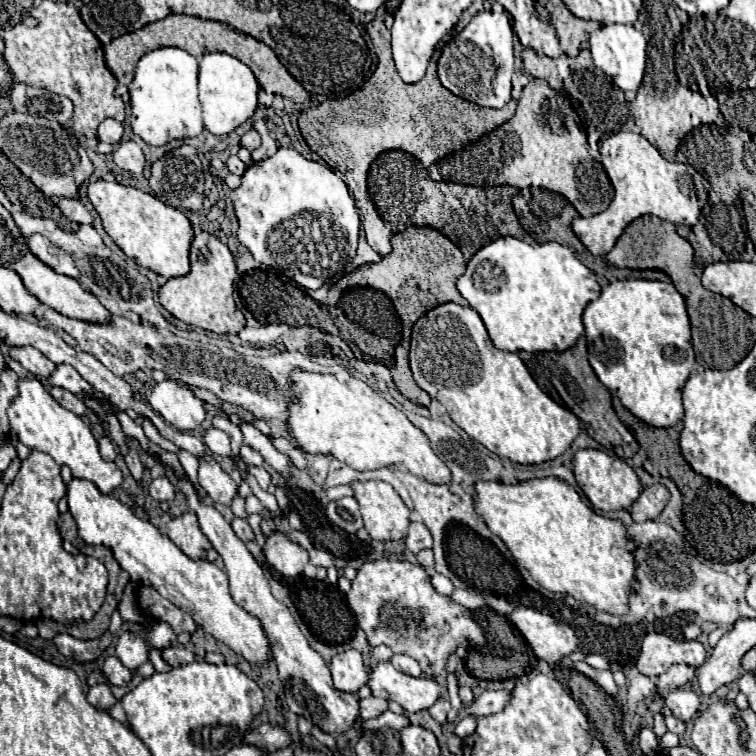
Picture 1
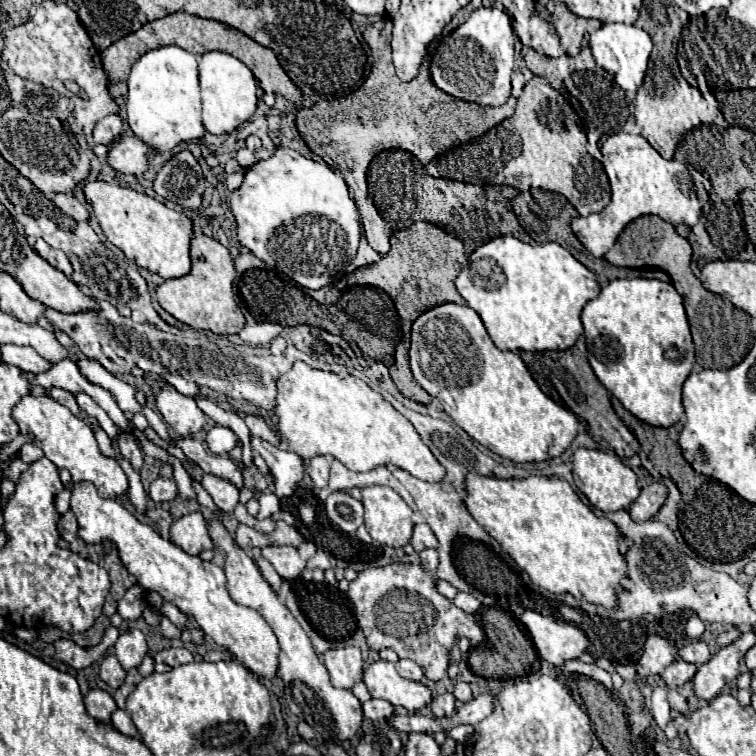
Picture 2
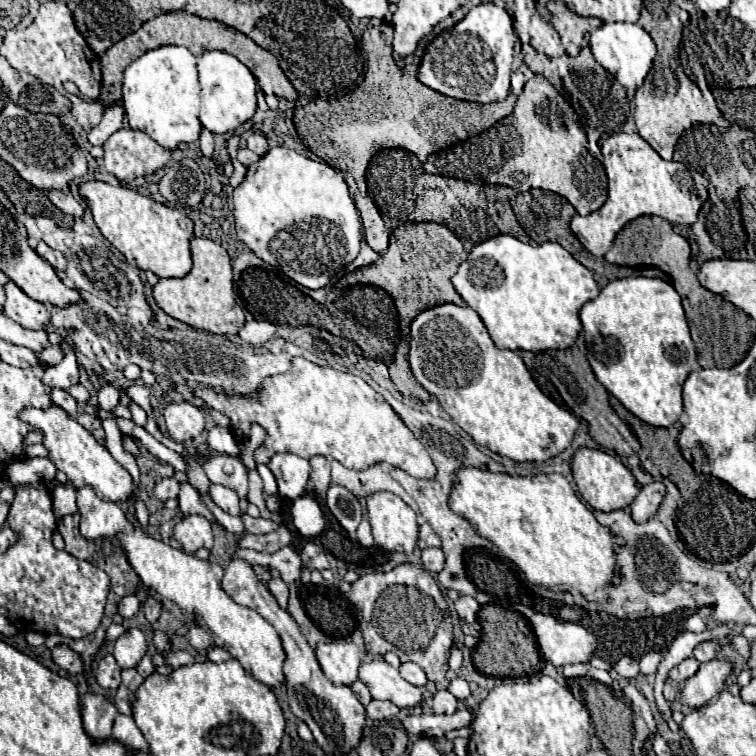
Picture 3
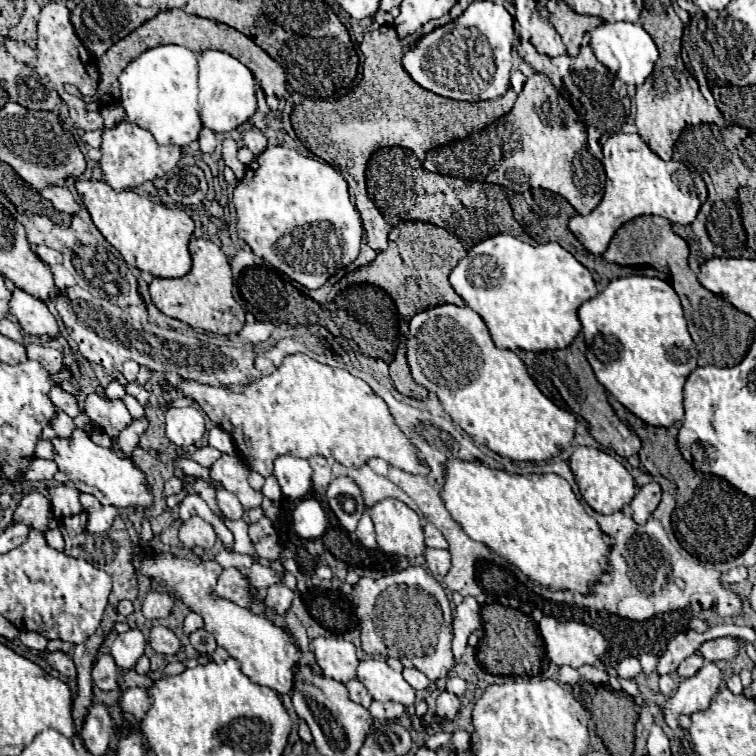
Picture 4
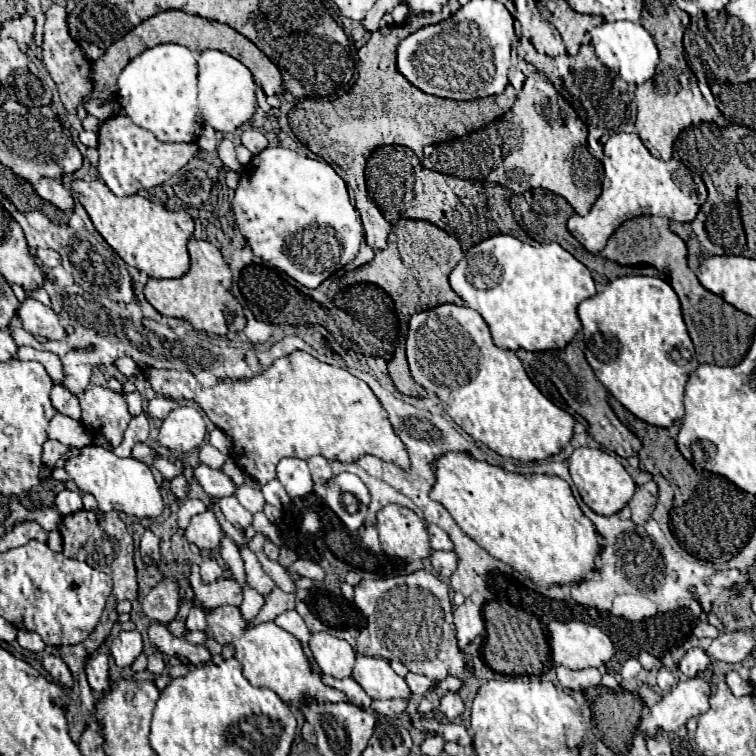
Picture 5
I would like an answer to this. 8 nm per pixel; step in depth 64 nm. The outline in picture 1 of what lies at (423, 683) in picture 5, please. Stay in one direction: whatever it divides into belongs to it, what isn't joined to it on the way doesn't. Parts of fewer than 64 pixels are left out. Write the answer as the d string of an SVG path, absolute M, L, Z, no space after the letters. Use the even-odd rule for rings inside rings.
M394 654L394 656L390 658L390 662L392 662L392 666L394 666L396 670L400 670L400 672L404 672L404 674L410 674L410 676L420 676L420 674L422 674L418 662L412 660L410 656Z

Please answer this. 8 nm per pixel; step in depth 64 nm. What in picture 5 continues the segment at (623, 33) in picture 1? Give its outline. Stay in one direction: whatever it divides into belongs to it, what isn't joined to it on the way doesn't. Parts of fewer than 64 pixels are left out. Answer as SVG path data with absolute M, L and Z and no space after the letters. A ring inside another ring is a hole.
M604 22L590 34L598 60L628 84L642 84L654 76L658 64L658 48L640 22Z

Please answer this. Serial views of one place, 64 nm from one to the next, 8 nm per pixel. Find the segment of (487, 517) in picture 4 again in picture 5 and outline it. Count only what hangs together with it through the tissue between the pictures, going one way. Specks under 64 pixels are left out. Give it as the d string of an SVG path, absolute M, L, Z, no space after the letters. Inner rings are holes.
M444 454L436 460L436 484L430 496L440 502L454 518L454 522L476 540L494 558L506 562L522 576L542 586L576 584L594 570L594 560L600 554L600 542L594 524L584 516L566 480L546 474L512 474L498 466L474 460L468 454Z

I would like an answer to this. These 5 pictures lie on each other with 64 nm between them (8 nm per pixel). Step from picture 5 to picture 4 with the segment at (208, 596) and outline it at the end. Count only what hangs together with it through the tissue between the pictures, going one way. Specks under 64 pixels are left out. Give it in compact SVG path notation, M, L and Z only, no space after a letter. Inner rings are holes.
M228 568L228 570L222 570L220 578L218 578L218 584L216 584L216 594L220 598L226 598L226 600L232 600L234 604L240 604L256 614L264 614L266 618L270 618L278 628L286 630L286 624L284 624L284 616L280 616L278 612L274 612L272 608L266 608L264 604L264 598L258 594L256 598L252 598L250 594L250 578L248 574L244 574L242 570L238 568Z

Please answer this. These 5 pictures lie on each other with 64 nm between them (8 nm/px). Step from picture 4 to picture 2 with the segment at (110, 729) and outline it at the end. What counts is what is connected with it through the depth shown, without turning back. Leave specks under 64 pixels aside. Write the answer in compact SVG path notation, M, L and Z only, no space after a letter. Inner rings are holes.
M100 688L90 690L84 696L84 704L86 704L88 714L98 720L110 720L110 714L116 710L114 698L106 690L100 690Z

